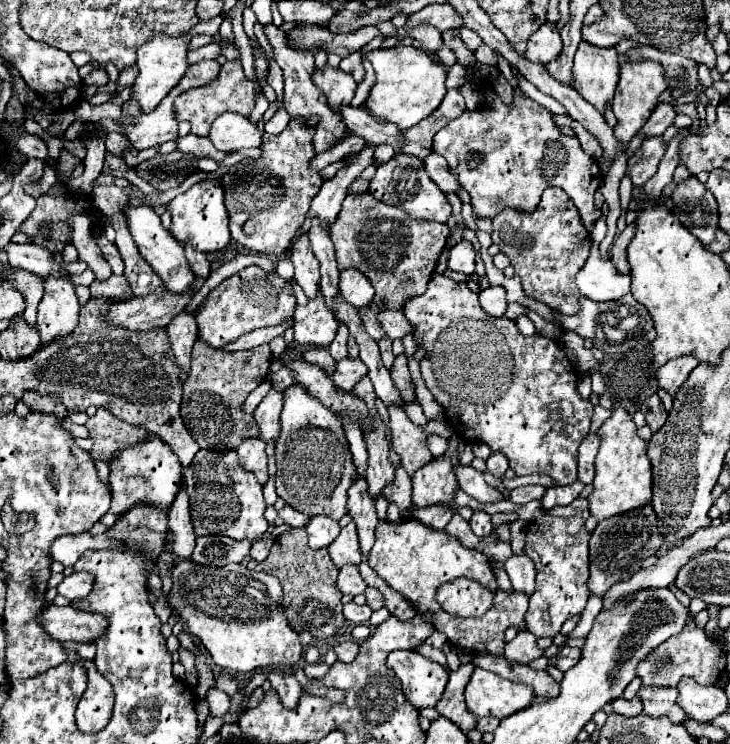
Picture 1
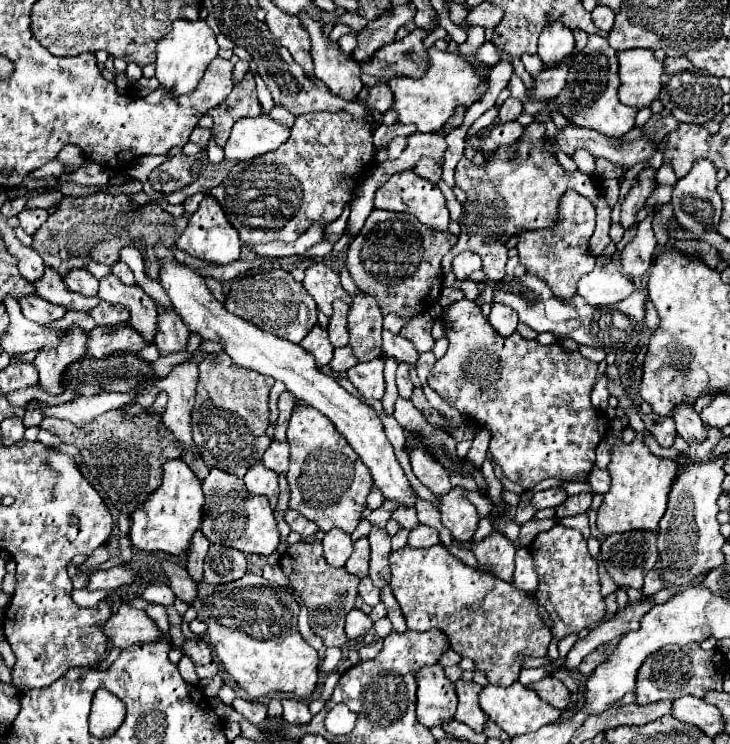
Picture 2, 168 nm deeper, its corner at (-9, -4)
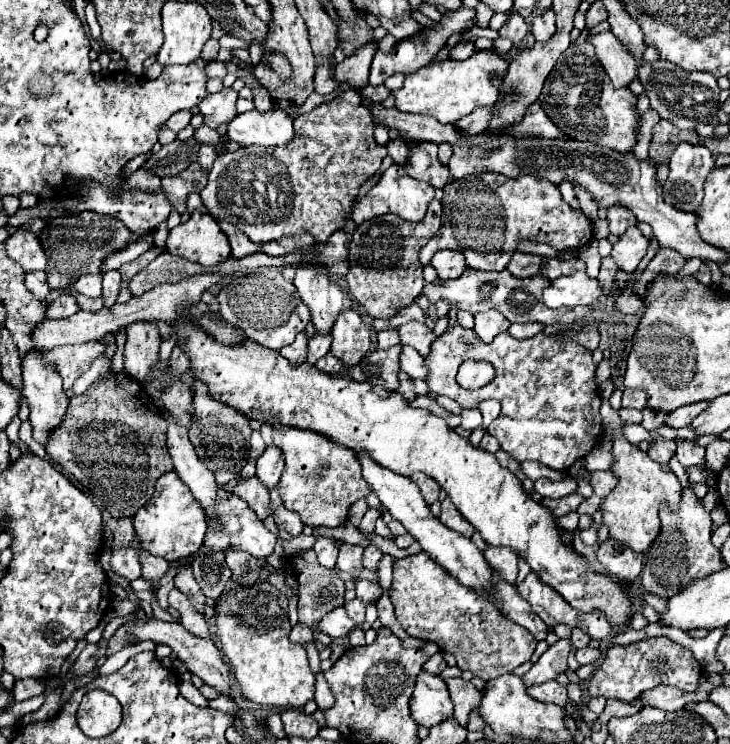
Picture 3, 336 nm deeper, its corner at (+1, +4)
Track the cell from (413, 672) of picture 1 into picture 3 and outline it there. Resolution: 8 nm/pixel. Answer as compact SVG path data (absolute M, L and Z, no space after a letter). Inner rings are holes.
M425 669L417 675L417 683L411 695L411 717L423 725L433 727L453 715L453 703L445 681L439 675Z

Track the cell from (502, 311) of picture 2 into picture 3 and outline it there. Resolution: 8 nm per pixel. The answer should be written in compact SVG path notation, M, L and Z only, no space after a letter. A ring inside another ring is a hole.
M489 309L485 313L477 313L475 315L475 333L481 337L481 341L491 343L495 335L499 335L501 331L507 331L511 323L495 309Z

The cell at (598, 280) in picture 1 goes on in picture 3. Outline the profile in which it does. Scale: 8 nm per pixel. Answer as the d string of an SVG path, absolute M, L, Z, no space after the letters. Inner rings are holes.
M575 271L567 277L557 277L543 291L545 305L553 309L589 305L595 303L601 295L603 295L603 287L599 285L599 281L587 277L585 271Z

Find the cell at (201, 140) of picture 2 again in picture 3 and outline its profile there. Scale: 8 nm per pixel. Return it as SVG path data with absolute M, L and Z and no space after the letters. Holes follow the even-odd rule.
M181 111L181 113L177 113L177 115L173 115L169 121L167 121L167 127L173 131L173 133L179 133L181 129L185 129L187 125L189 125L189 121L191 121L191 111Z

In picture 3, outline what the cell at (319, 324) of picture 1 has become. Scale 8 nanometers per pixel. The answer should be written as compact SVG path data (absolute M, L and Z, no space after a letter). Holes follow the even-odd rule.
M305 331L303 333L299 333L297 337L295 337L295 341L291 343L291 345L287 345L287 347L283 347L279 353L285 357L285 359L289 359L289 361L293 361L293 365L301 365L301 363L305 363L305 359L307 359L307 335L305 335Z

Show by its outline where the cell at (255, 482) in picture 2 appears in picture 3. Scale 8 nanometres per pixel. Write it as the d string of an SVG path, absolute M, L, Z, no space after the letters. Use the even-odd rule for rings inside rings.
M247 477L247 479L239 479L239 483L233 489L241 499L245 499L251 509L257 513L257 517L267 517L271 513L269 509L269 489L257 481L257 477Z

